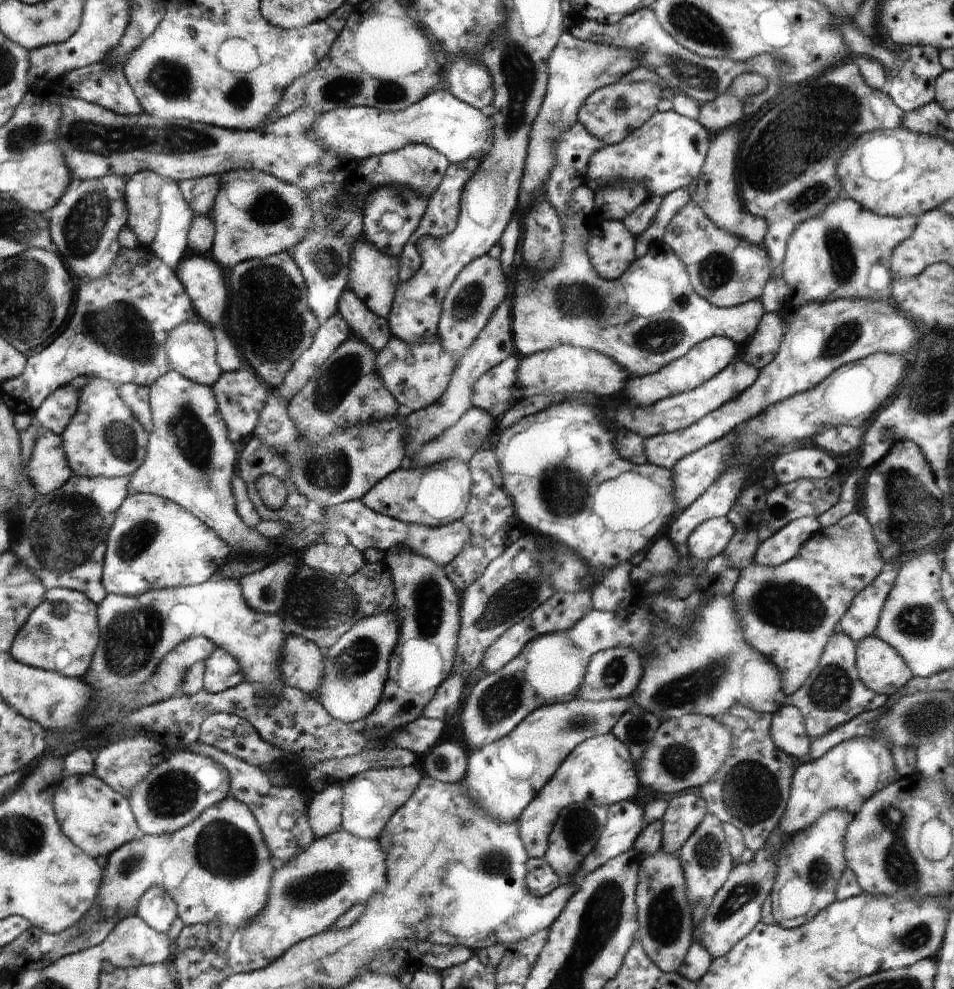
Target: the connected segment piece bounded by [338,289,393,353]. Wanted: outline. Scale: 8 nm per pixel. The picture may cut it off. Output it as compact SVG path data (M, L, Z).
M352 290L344 294L344 300L338 312L350 327L350 334L356 339L368 343L377 353L386 348L391 340L392 331L387 319L372 311Z

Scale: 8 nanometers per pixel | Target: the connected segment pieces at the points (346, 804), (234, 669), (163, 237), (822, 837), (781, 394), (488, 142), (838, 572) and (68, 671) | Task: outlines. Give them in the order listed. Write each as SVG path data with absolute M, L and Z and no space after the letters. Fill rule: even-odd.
M414 766L370 769L347 779L343 784L342 830L361 839L377 838L388 819L414 794L420 782L420 772Z
M215 646L206 658L205 666L203 688L212 693L232 688L245 678L238 661L222 647Z
M165 178L157 199L158 228L150 247L162 262L174 270L186 250L186 236L190 236L188 228L193 224L194 214L175 181Z
M830 811L817 818L806 830L790 836L778 852L778 876L772 891L773 916L778 925L784 920L798 920L822 912L835 901L835 890L847 867L844 834L850 816L844 811Z
M891 299L810 301L789 311L789 315L791 320L783 334L782 344L776 356L759 370L755 384L687 429L645 437L643 446L648 463L672 470L682 457L726 437L772 405L814 388L842 365L860 361L872 353L904 354L920 338L914 323Z
M441 87L422 101L401 111L379 111L372 107L340 107L319 118L316 136L339 153L350 155L359 162L368 157L399 151L403 146L425 144L447 155L451 163L464 162L476 153L486 154L494 142L494 122L477 109Z
M853 512L841 518L841 521L842 530L836 528L836 538L830 538L830 532L824 536L819 531L788 562L775 567L762 566L756 562L745 566L740 570L739 579L733 588L739 603L739 613L743 616L747 642L779 667L783 690L788 698L806 684L812 670L822 660L827 642L838 631L839 620L847 613L852 601L887 567L886 562L882 562L883 556L878 556L879 546L876 546L871 523L862 518L862 514Z
M58 587L50 589L47 599L32 613L11 653L30 666L84 679L95 661L101 637L99 604L85 592Z

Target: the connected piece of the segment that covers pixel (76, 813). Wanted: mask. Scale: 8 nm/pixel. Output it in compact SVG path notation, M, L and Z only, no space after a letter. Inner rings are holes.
M96 774L65 777L55 794L55 809L63 831L95 859L110 857L143 834L130 799Z

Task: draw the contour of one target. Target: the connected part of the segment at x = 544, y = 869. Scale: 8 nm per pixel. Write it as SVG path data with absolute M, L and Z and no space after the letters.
M544 857L528 860L526 885L530 894L536 898L543 897L561 884L562 878L552 870Z

